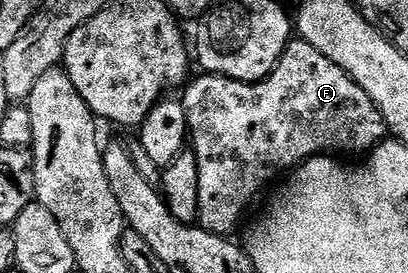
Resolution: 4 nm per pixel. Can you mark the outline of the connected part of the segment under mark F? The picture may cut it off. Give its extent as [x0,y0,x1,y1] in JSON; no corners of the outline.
[181,38,389,237]

